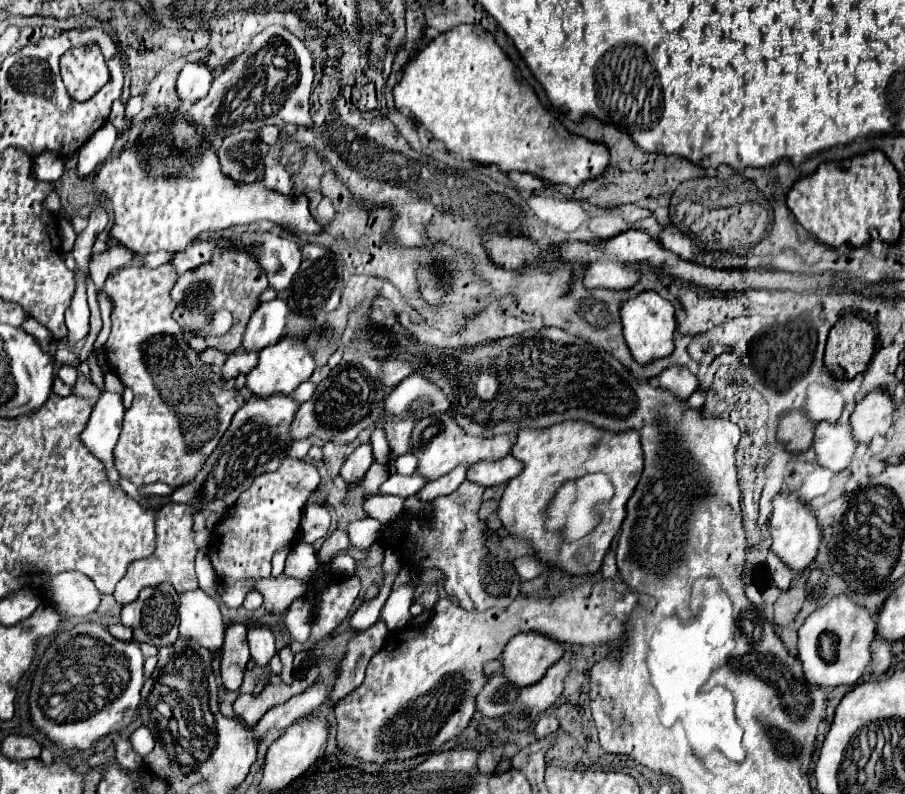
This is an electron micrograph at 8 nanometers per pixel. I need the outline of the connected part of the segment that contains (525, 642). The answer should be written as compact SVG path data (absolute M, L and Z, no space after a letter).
M522 632L514 636L502 652L504 674L518 688L530 686L538 682L562 654L564 646L558 640L546 638L540 632Z

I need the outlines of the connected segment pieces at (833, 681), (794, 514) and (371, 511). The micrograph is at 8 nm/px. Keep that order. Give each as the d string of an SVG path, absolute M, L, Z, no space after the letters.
M838 594L828 604L816 608L798 630L798 658L808 682L816 686L854 686L870 664L870 644L876 622L870 612L850 596Z
M780 492L772 500L772 516L770 516L770 536L772 536L772 552L792 570L804 570L816 556L822 530L818 526L818 520L808 504L804 504L798 496L790 492Z
M370 494L364 502L364 512L370 518L378 520L380 524L388 524L390 520L396 520L402 510L404 510L404 498L400 496Z

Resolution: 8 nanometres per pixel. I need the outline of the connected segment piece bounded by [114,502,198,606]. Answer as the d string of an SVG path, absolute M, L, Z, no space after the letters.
M172 502L158 510L156 515L156 550L148 558L142 558L142 560L130 564L130 574L126 574L120 580L120 588L116 588L116 592L114 592L114 598L120 606L136 600L140 590L144 590L148 586L158 586L162 582L170 582L178 590L178 594L198 588L198 580L196 580L196 572L194 572L194 558L196 558L198 546L194 544L192 512L194 510L190 506Z

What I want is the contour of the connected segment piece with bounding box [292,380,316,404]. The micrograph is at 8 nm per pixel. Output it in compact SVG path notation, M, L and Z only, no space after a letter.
M306 380L306 382L302 382L302 384L298 386L298 390L292 394L292 398L296 398L296 402L302 404L302 402L306 402L306 400L310 398L310 394L312 394L314 390L316 390L316 384L310 382L310 380Z

